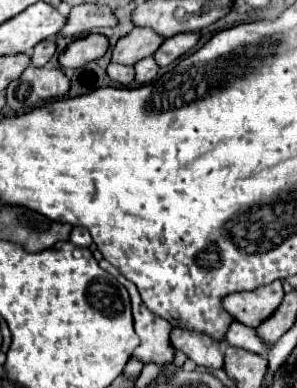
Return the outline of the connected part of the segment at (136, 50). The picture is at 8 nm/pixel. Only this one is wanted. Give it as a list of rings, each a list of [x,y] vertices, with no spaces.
[[[135,27],[129,35],[119,39],[119,43],[113,49],[111,61],[113,63],[125,63],[125,65],[135,65],[137,61],[151,57],[157,47],[161,47],[161,35],[157,35],[149,27]]]

